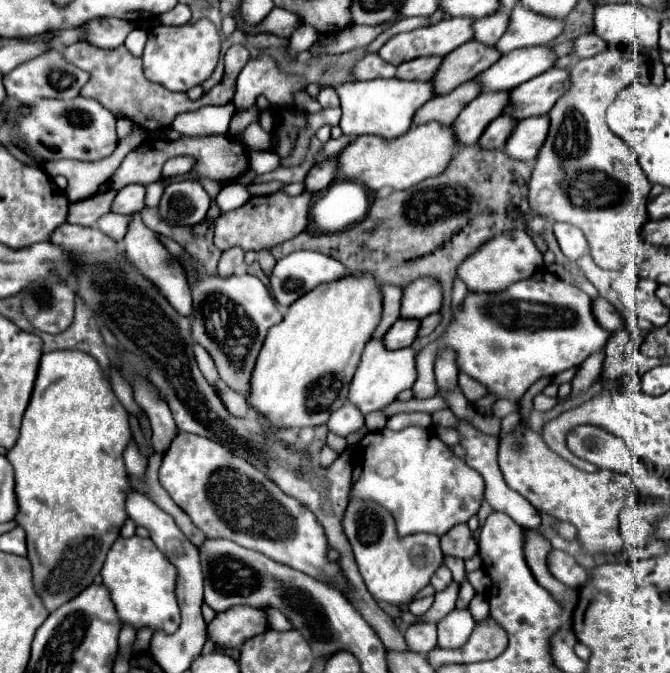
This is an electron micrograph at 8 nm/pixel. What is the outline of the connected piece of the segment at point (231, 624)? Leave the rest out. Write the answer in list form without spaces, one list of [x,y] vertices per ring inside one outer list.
[[[232,607],[208,623],[208,639],[218,649],[240,649],[248,639],[268,629],[266,615],[256,607]]]

